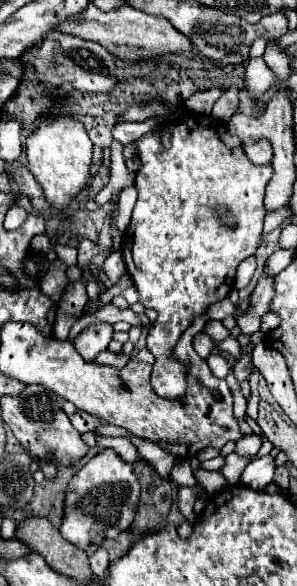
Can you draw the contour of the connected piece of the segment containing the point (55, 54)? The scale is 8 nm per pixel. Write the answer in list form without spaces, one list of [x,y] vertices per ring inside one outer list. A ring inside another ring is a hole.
[[[51,31],[43,45],[41,51],[31,51],[19,59],[21,63],[31,63],[37,69],[37,75],[43,79],[43,83],[61,87],[63,83],[69,83],[73,89],[87,91],[87,93],[109,93],[117,87],[119,79],[115,75],[115,61],[113,55],[105,49],[99,47],[99,43],[83,41],[73,35],[65,35],[61,31]]]

